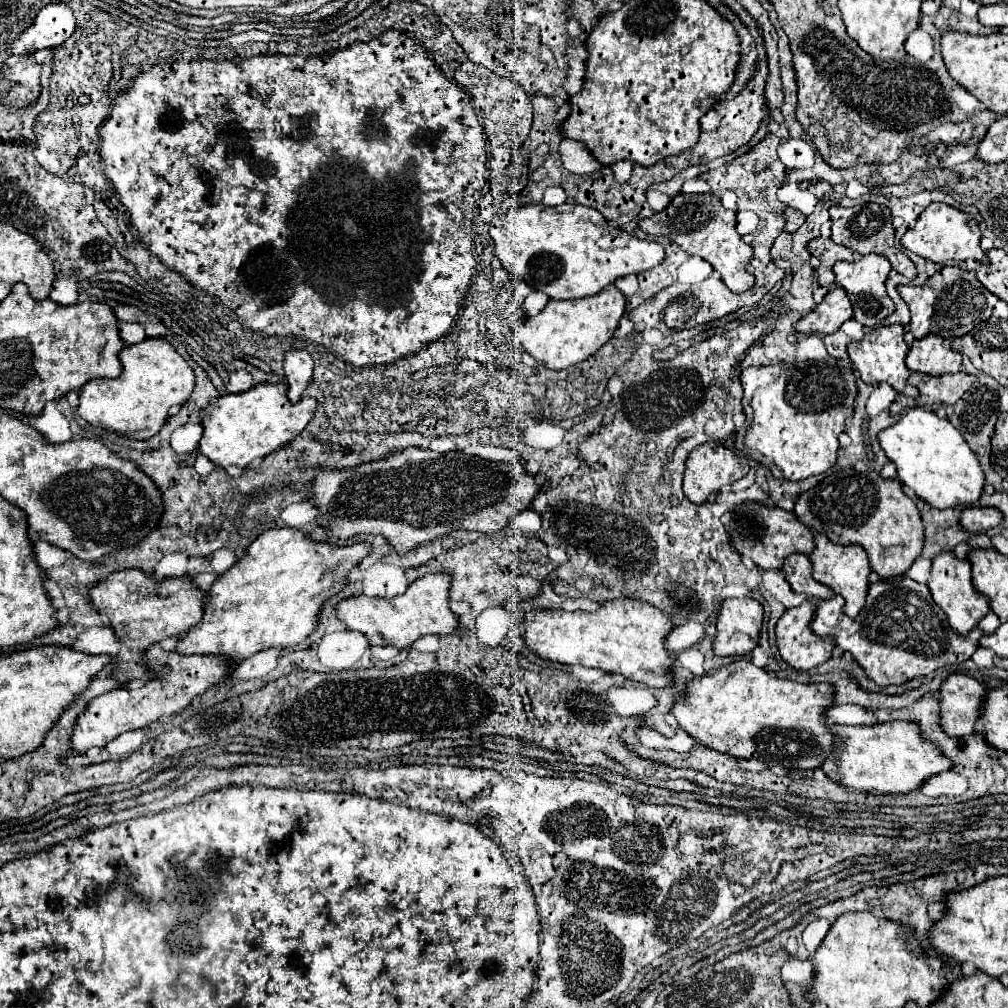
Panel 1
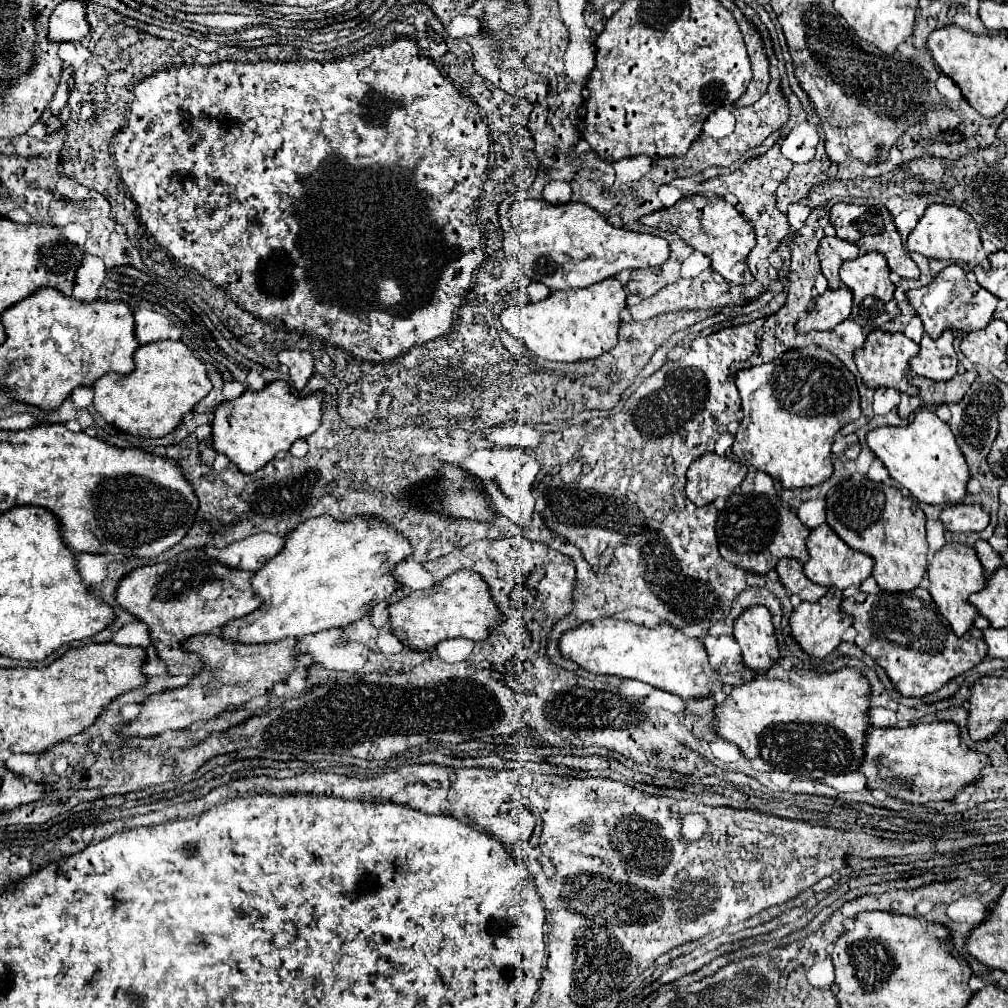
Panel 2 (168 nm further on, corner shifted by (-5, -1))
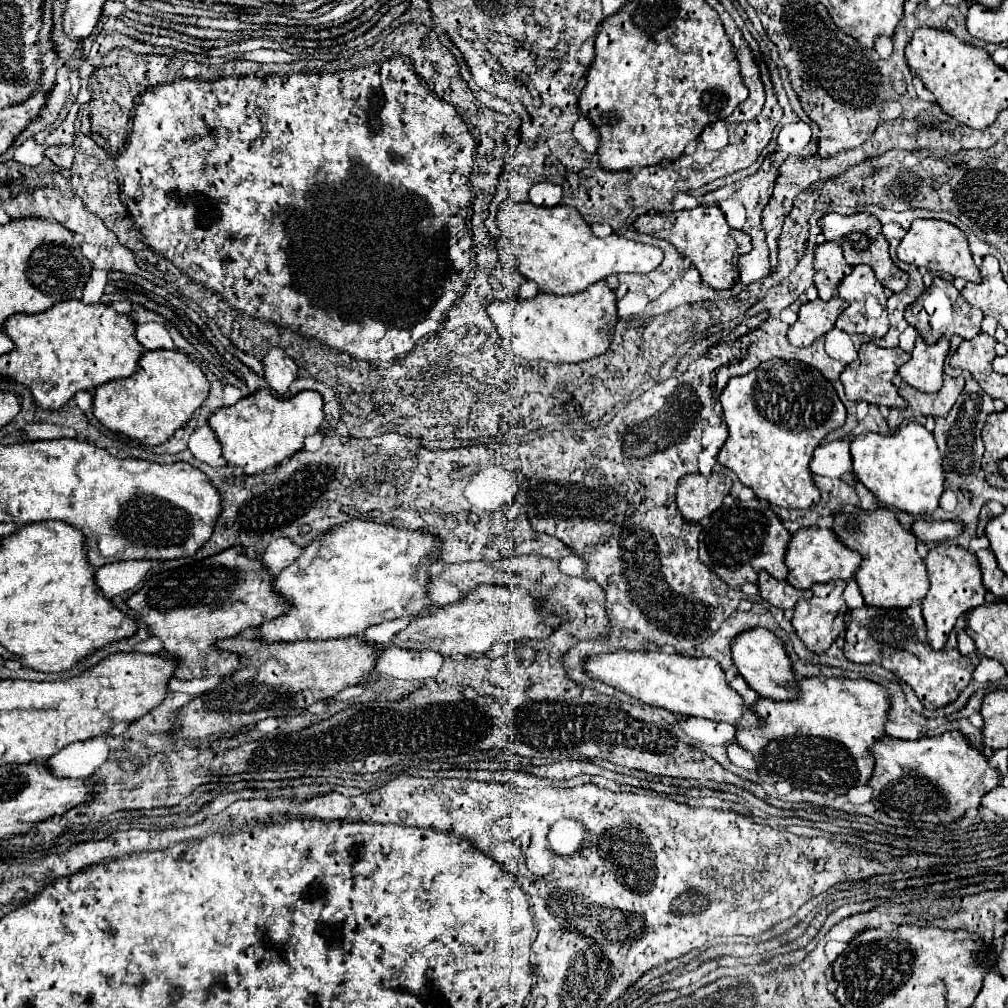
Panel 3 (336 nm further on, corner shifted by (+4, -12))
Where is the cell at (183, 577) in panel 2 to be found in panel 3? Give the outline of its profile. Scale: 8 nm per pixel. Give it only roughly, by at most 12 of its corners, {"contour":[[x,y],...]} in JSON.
{"contour":[[244,548],[154,574],[128,606],[178,660],[230,676],[216,642],[288,600]]}

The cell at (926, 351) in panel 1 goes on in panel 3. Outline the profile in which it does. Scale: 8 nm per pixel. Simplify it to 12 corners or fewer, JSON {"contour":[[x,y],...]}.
{"contour":[[918,336],[902,380],[920,392],[942,388],[950,342]]}

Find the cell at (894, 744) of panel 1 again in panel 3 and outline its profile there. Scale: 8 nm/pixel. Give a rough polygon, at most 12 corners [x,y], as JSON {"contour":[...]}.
{"contour":[[960,730],[872,746],[890,818],[950,824],[1000,782]]}

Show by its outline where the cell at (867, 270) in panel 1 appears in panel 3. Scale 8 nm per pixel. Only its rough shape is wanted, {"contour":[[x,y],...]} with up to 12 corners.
{"contour":[[854,266],[838,296],[846,334],[884,338],[886,296],[870,266]]}

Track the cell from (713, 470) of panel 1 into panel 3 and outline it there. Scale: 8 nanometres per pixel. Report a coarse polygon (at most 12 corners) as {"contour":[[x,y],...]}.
{"contour":[[688,474],[678,480],[676,504],[688,522],[722,506],[726,474]]}

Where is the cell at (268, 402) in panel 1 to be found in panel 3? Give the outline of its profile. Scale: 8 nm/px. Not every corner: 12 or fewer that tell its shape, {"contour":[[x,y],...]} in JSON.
{"contour":[[262,388],[208,420],[228,464],[262,474],[322,428],[322,394]]}

